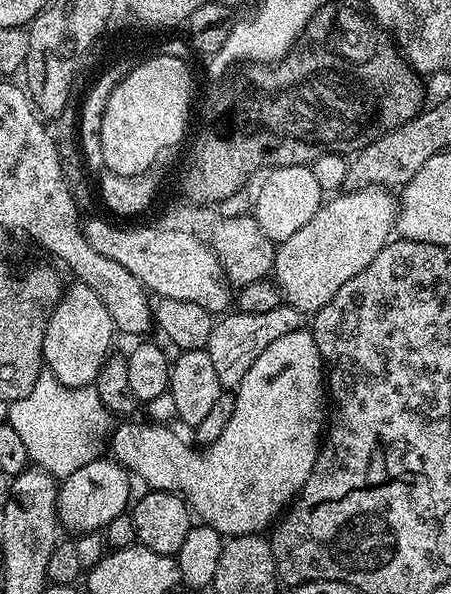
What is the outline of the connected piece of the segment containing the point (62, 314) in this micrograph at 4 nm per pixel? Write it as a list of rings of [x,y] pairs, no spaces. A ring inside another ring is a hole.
[[[81,283],[67,284],[58,306],[52,311],[48,331],[44,335],[42,359],[45,368],[60,383],[69,389],[85,389],[93,386],[102,370],[102,364],[112,351],[116,330],[112,323],[112,315],[108,315],[108,307],[100,303],[100,295],[92,291],[92,287]]]

